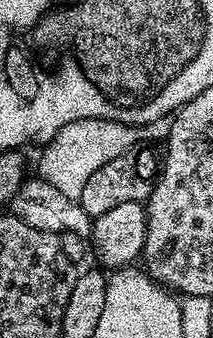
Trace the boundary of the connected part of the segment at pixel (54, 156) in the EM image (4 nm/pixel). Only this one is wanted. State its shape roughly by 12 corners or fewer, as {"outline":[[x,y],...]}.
{"outline":[[171,117],[141,127],[66,124],[37,175],[81,201],[88,178],[141,141],[165,141]]}

